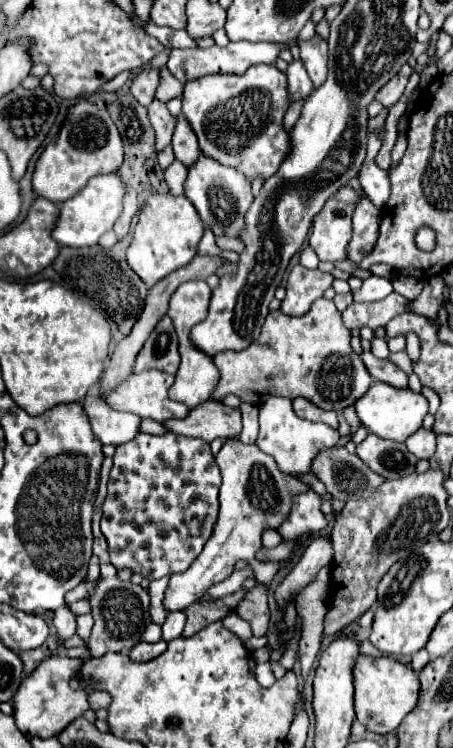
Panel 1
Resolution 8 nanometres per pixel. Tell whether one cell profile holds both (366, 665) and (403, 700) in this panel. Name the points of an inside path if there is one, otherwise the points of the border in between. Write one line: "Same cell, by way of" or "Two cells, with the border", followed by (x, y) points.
Same cell, by way of (382, 676)

